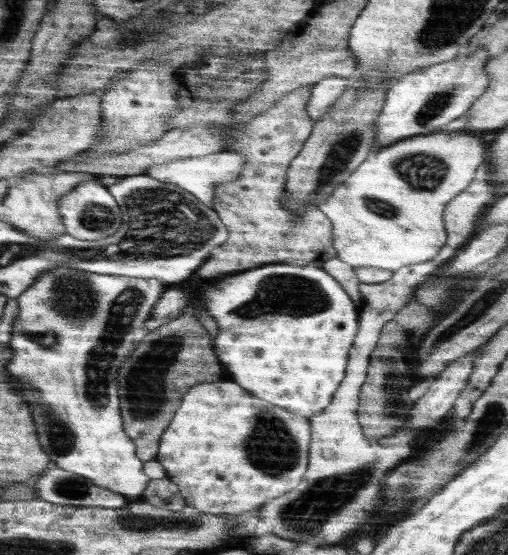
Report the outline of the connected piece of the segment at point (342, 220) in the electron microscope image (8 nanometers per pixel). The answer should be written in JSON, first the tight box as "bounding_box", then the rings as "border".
{"bounding_box":[318,130,489,271],"border":[[[442,130],[438,131],[440,134],[434,132],[408,137],[387,147],[383,146],[372,160],[364,159],[346,182],[338,184],[328,195],[328,199],[324,199],[318,206],[332,223],[332,246],[342,262],[351,267],[375,266],[397,271],[408,265],[428,262],[438,256],[442,244],[446,244],[447,240],[444,226],[446,204],[472,183],[476,169],[488,158],[489,152],[489,142],[482,140],[480,136],[442,134]]]}

